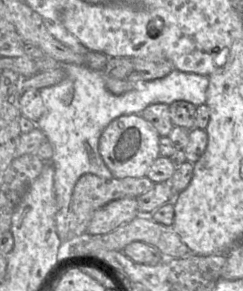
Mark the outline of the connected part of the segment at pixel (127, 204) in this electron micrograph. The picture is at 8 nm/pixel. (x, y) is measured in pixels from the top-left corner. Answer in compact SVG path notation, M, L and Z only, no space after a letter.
M123 198L97 209L88 226L88 235L102 235L132 221L139 216L136 198Z

